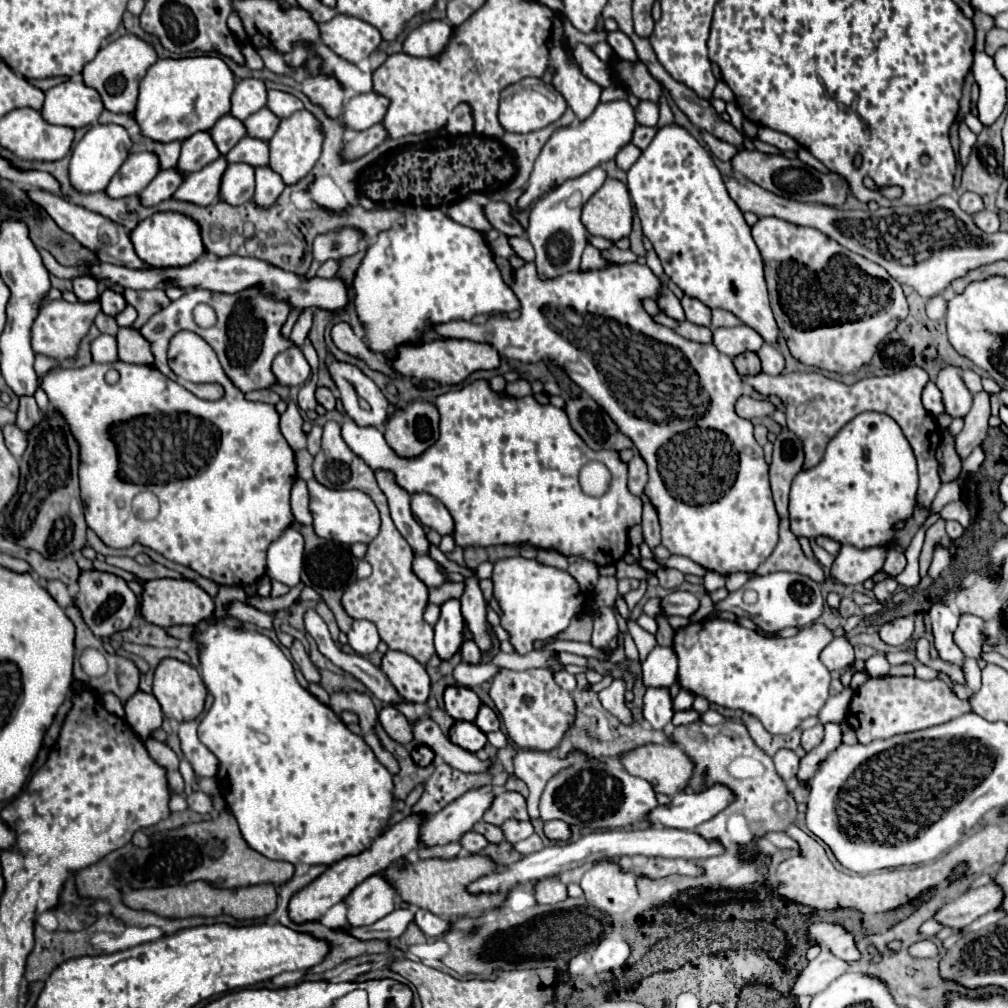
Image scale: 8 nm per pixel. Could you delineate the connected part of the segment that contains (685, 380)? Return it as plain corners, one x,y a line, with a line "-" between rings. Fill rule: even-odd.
530,262
530,264
524,264
522,268
514,270
512,272
512,280
514,280
512,282
512,292
516,294
516,298
520,302
520,316
518,318
492,318
486,324
472,324
472,322
466,322
466,320
452,320
452,322
444,322
444,324
434,324
434,330
442,338
466,338
466,340
474,340
474,342
486,342
486,344
494,346
500,356
522,360
522,362
538,362
538,360
550,358
558,366
566,366
570,362
584,364
588,372
580,374
580,372
568,370
570,378
582,390
586,390
588,396
592,396
612,416
612,420
616,420
616,426
620,428
620,432
624,432
628,438
632,438
632,442
638,448
640,456
648,464
650,480
646,484
646,494
648,494
650,502
658,510
658,518
660,518
660,526
662,526
662,546
666,546
670,550
670,554
686,556
686,558
694,560
696,564
704,566
706,570
718,572
722,576
728,576
728,574
734,574
734,572
754,572
772,554
772,550
778,544
778,524
780,524
780,518
778,518
778,512
776,512
776,506
774,506
774,500
772,500
770,482
768,482
768,464
764,460
762,446
754,440
752,424
748,420
736,416
736,412
734,412
734,402
742,396
742,388
744,386
742,386
742,380
740,380
740,376
738,376
738,372
736,372
736,368
732,364
732,358
728,358
722,352
718,352
714,344
698,344
698,342
682,338
676,330
656,324
650,318
650,314
646,314
646,310
642,308
640,300
642,298
656,298
660,282
650,272
648,266
642,266
638,262
634,262
634,264
622,264
622,266
612,264
608,268
590,270
590,272
582,272
582,270
568,272
568,276
560,276
556,280
546,280
546,282
536,276
536,266
-
696,392
706,392
706,398
708,398
706,406
702,406
702,404
696,402
698,400

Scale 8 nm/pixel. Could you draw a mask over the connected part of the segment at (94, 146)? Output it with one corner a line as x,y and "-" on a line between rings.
94,124
76,144
70,158
70,180
80,192
106,190
112,176
120,170
132,148
132,138
120,124

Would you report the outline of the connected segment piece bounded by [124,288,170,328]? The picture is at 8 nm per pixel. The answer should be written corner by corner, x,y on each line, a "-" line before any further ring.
124,288
124,298
138,310
138,318
132,328
142,328
156,312
170,304
170,298
164,290
130,290

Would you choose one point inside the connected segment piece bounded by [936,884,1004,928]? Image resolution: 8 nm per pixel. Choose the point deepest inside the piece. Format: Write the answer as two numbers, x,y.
977,902

